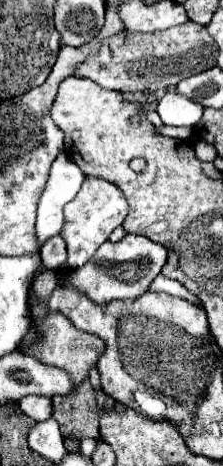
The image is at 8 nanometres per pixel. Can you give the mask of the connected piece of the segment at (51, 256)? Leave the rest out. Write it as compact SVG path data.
M55 235L43 243L41 261L47 269L59 267L61 263L65 263L65 259L67 259L67 249L65 249L65 241L59 235Z

